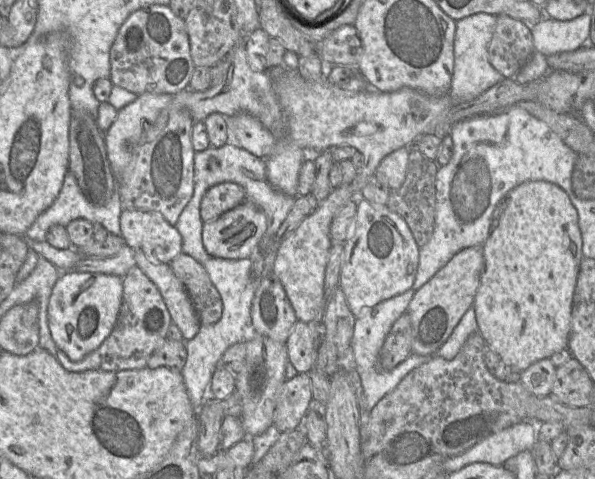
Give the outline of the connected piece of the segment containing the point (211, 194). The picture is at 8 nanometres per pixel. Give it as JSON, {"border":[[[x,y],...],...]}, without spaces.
{"border":[[[223,182],[214,185],[207,190],[201,200],[201,219],[203,222],[212,221],[246,199],[245,189],[237,183]]]}

